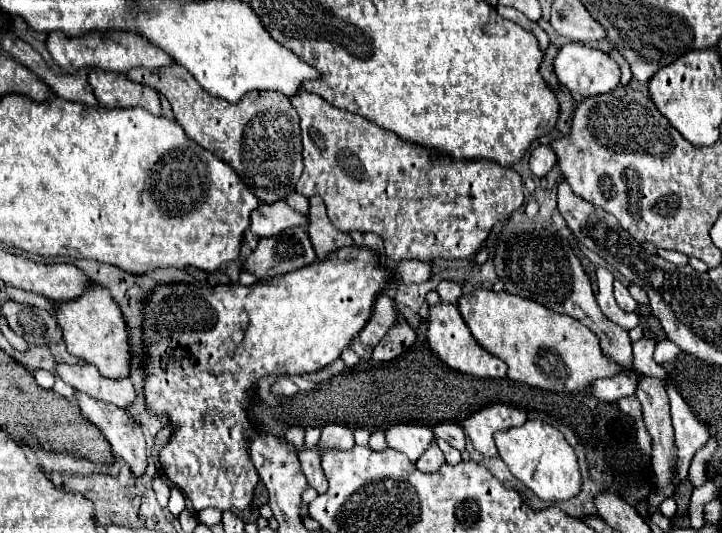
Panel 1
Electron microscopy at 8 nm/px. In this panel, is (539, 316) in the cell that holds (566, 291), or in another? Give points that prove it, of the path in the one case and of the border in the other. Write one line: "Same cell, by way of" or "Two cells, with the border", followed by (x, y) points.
Two cells, with the border (505, 290), (513, 295), (536, 301), (547, 309), (555, 311), (555, 313), (568, 315), (576, 319), (598, 337)

